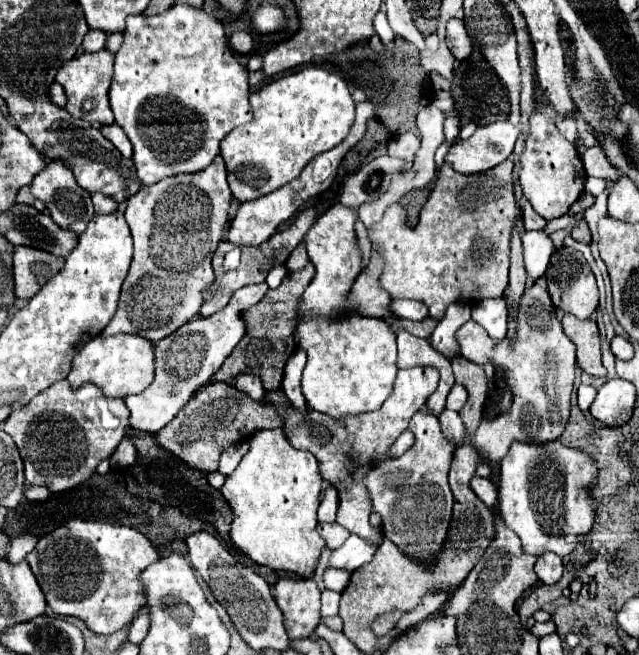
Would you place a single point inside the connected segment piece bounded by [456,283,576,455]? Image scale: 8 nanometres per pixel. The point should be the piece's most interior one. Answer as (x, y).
(540, 362)

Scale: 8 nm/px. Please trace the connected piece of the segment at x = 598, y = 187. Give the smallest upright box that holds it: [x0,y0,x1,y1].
[584,177,608,195]

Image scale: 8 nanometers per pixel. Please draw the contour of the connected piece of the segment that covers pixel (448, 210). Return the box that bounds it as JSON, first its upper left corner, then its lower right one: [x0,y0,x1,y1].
[368,159,516,319]

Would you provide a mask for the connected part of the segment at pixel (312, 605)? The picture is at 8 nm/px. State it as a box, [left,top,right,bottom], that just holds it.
[272,579,322,639]

